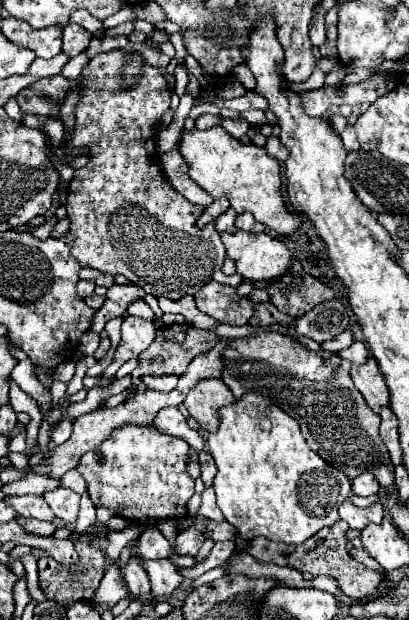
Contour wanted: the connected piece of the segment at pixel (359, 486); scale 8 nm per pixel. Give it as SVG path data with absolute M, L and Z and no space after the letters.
M363 472L353 480L353 494L357 496L373 496L379 492L379 484L371 472Z

